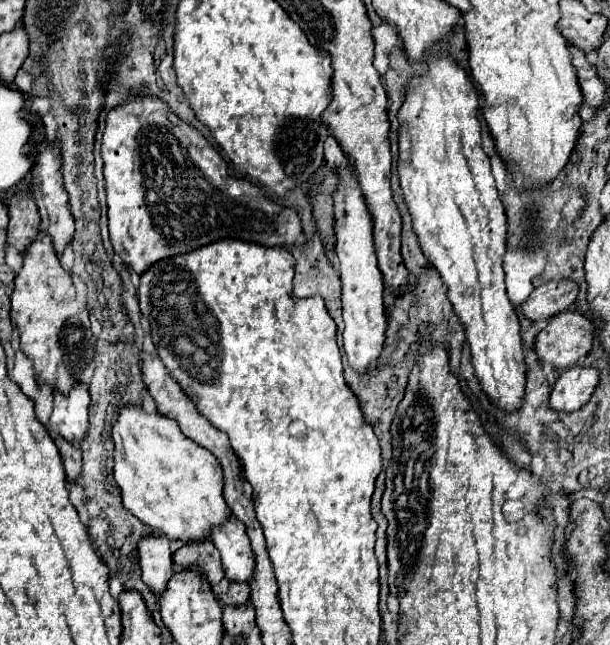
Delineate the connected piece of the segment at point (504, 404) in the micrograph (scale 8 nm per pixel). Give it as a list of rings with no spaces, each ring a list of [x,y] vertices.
[[[430,57],[430,71],[412,79],[400,119],[400,185],[408,203],[418,245],[448,285],[448,299],[466,329],[474,375],[488,399],[502,411],[512,413],[524,405],[526,363],[520,337],[520,319],[506,295],[502,259],[506,253],[506,213],[490,169],[490,157],[482,149],[482,123],[478,119],[478,95],[462,67],[452,57]]]

